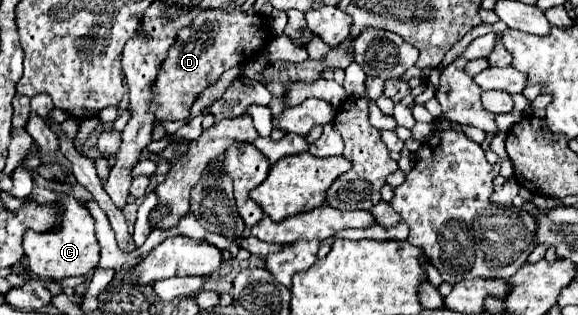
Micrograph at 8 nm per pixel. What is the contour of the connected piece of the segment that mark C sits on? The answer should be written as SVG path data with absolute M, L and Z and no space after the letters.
M61 197L61 205L65 207L65 211L63 211L63 225L59 231L49 231L49 233L27 231L23 237L23 249L29 271L37 277L51 281L61 281L65 277L75 277L75 275L87 275L99 265L99 243L95 239L95 221L89 209L85 205L79 205L73 197Z

